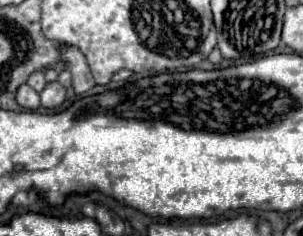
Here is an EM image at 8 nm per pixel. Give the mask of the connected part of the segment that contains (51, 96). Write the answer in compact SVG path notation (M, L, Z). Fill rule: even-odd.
M48 83L40 93L42 107L60 107L64 103L64 97L66 97L66 91L60 83Z

